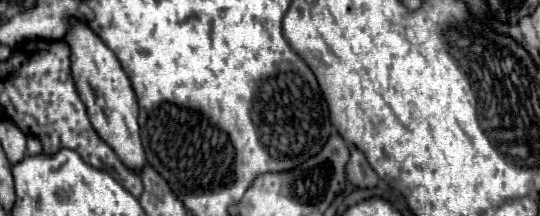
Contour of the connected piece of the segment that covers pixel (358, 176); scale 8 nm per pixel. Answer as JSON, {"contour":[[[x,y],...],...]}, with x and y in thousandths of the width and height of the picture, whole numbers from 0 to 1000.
{"contour":[[[648,676],[648,750],[641,759],[641,815],[663,870],[693,870],[700,852],[700,806],[685,778],[674,713],[656,676]]]}

